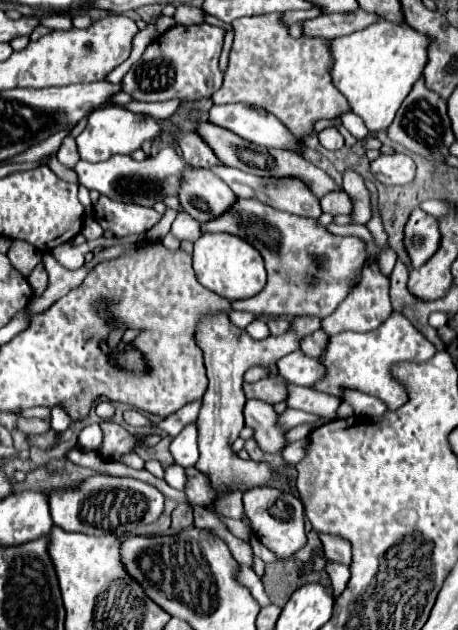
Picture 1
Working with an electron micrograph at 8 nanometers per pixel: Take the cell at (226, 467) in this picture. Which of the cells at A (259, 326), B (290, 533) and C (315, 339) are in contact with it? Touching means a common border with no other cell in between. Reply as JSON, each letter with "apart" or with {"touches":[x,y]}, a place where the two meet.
{"A":{"touches":[253,337]},"B":{"touches":[255,486]},"C":{"touches":[306,336]}}

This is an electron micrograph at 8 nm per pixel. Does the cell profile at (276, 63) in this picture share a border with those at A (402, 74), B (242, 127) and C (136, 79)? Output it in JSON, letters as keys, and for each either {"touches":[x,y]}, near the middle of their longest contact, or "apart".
{"A":{"touches":[332,80]},"B":{"touches":[266,111]},"C":{"touches":[219,87]}}

